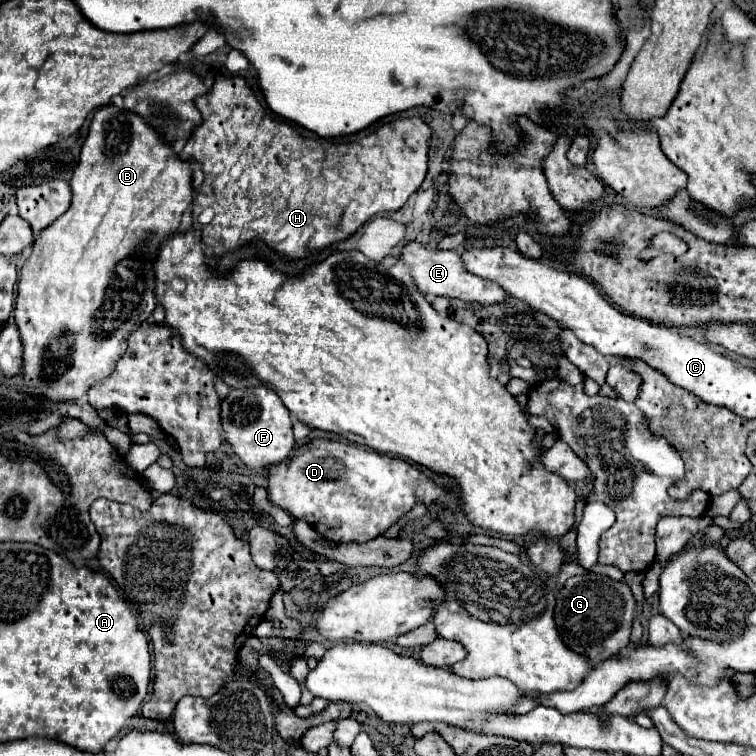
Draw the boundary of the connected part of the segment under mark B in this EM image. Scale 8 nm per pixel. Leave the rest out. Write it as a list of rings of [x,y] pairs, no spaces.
[[[108,104],[100,110],[96,110],[92,122],[94,124],[90,124],[90,132],[88,132],[86,142],[84,142],[82,152],[80,152],[80,162],[78,162],[74,174],[72,174],[72,178],[70,178],[72,204],[58,220],[54,220],[52,226],[44,228],[40,234],[36,234],[32,254],[26,260],[26,264],[22,266],[22,272],[20,272],[18,296],[16,296],[16,304],[14,304],[14,320],[16,320],[16,326],[20,328],[20,336],[24,338],[24,366],[22,366],[24,384],[28,388],[32,388],[44,402],[52,402],[52,404],[58,404],[58,402],[64,402],[64,400],[76,400],[76,398],[84,396],[94,382],[108,378],[108,374],[112,372],[116,362],[126,352],[128,336],[142,322],[146,322],[156,308],[156,294],[154,294],[156,274],[154,274],[152,266],[158,258],[158,250],[162,248],[162,242],[178,232],[180,218],[192,204],[190,162],[182,162],[180,158],[176,158],[172,148],[168,144],[164,144],[160,140],[160,136],[156,136],[156,132],[152,132],[152,128],[146,122],[140,120],[140,116]]]

